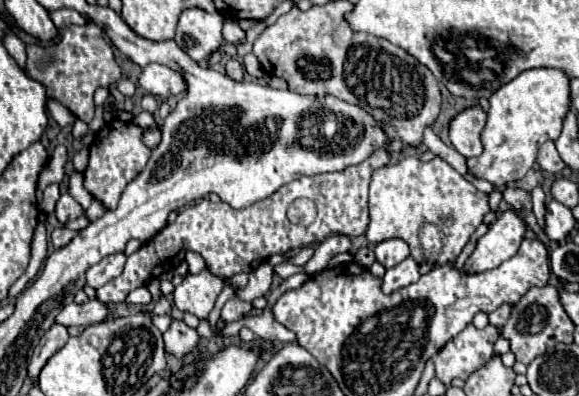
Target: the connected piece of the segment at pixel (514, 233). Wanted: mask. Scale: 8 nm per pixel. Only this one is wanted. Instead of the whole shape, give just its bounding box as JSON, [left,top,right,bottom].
[463,209,527,275]

